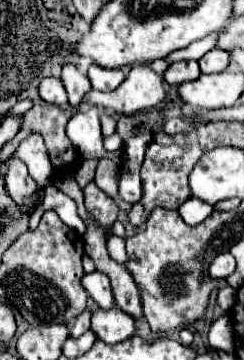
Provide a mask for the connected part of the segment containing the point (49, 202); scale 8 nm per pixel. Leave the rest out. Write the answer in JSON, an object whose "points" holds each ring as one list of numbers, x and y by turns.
{"points":[[53,184,43,189,44,199,40,207,36,209,29,220,29,230,35,230,40,222,42,215,46,211,55,211,59,215,59,219,69,225,71,229,75,229,79,235,85,233,85,223,77,217,77,209,75,202,68,195,64,194]]}

